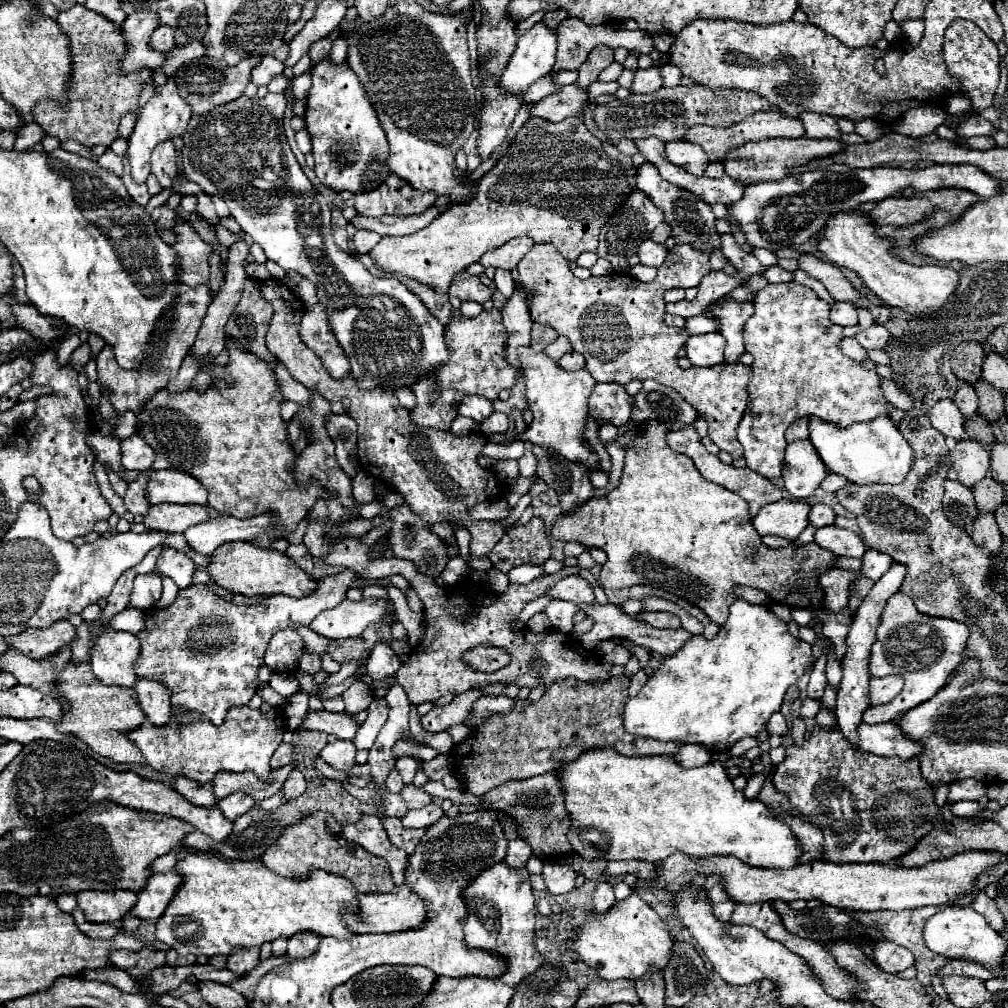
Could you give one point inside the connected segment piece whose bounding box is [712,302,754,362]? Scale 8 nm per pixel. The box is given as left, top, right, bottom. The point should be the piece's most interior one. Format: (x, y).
(733, 315)

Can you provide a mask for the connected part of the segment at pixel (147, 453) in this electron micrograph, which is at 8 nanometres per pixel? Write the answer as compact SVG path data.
M134 434L120 442L122 446L122 466L126 470L148 470L154 464L154 450L144 442L140 434Z

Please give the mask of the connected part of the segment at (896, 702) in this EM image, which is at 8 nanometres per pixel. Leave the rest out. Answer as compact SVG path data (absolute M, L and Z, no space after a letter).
M896 592L886 602L882 620L876 628L876 644L870 656L870 674L872 676L900 674L904 678L904 688L892 702L880 706L868 706L864 710L864 722L866 724L892 722L910 708L930 700L942 688L948 676L956 670L956 666L964 660L962 656L966 652L968 636L970 630L966 624L950 618L924 616L914 608L910 596Z

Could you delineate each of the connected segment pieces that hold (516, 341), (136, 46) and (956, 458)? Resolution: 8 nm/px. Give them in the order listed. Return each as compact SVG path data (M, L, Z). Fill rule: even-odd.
M514 292L512 298L506 302L506 306L502 308L502 320L508 334L508 352L510 352L506 362L516 370L520 370L518 348L530 346L530 326L532 326L526 296L522 292Z
M134 12L124 20L122 36L126 54L118 62L118 70L122 74L132 74L144 68L154 70L164 62L164 54L152 52L148 48L148 38L154 28L158 28L158 16L154 16L152 12Z
M970 438L958 440L950 448L948 458L952 462L952 470L956 472L958 480L968 488L974 486L978 480L982 480L982 476L988 476L990 454L978 440Z

